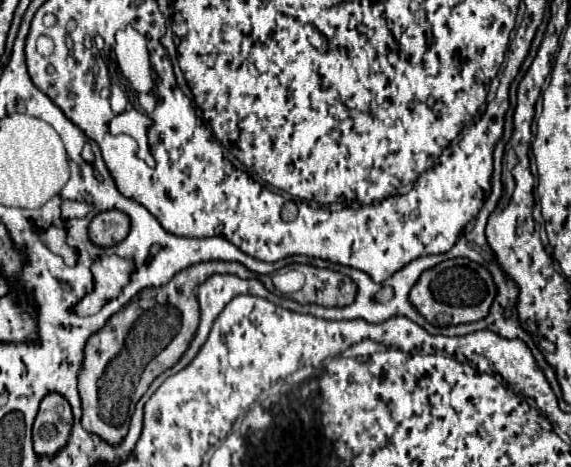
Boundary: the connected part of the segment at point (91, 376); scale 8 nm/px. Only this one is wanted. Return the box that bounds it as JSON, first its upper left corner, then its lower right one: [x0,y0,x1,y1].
[79,261,271,445]

